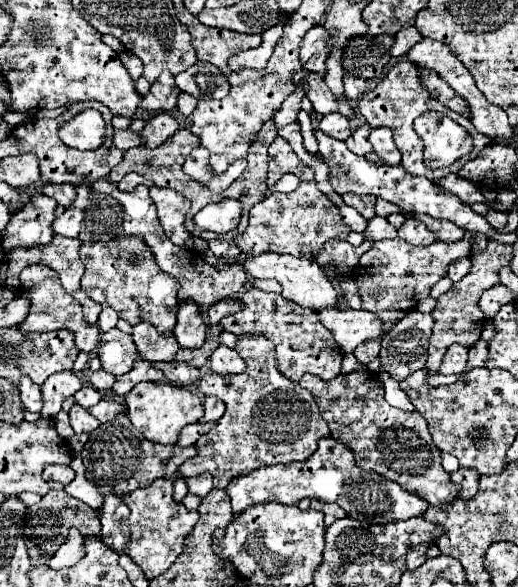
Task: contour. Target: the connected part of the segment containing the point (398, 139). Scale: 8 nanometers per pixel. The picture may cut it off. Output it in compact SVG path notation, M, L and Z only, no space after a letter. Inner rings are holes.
M407 59L399 61L399 63L387 73L387 77L385 77L383 81L379 81L379 85L377 85L373 91L363 93L363 97L359 97L359 113L367 119L367 123L369 123L371 127L389 127L389 129L393 131L395 145L397 145L397 149L399 149L401 155L403 155L401 165L407 169L407 173L411 173L411 175L423 175L423 177L427 177L429 181L437 181L437 179L441 179L441 177L445 177L445 175L449 175L449 173L459 173L459 169L461 169L467 161L475 159L475 157L479 155L479 151L491 143L491 139L487 139L485 135L479 135L479 133L473 129L473 123L471 123L469 119L465 119L465 117L461 117L459 113L447 109L445 105L439 105L439 101L429 99L429 97L427 97L427 91L423 89L423 85L421 85L421 81L419 81L417 67L415 67L411 61L407 61ZM425 111L439 111L439 113L451 117L453 121L457 121L457 123L473 137L473 151L467 153L467 155L463 155L461 159L457 159L457 161L455 161L453 165L449 165L449 167L443 167L443 169L427 169L427 167L423 165L423 143L421 143L421 137L419 137L419 135L415 133L415 129L413 129L413 121L415 121L421 113L425 113Z

